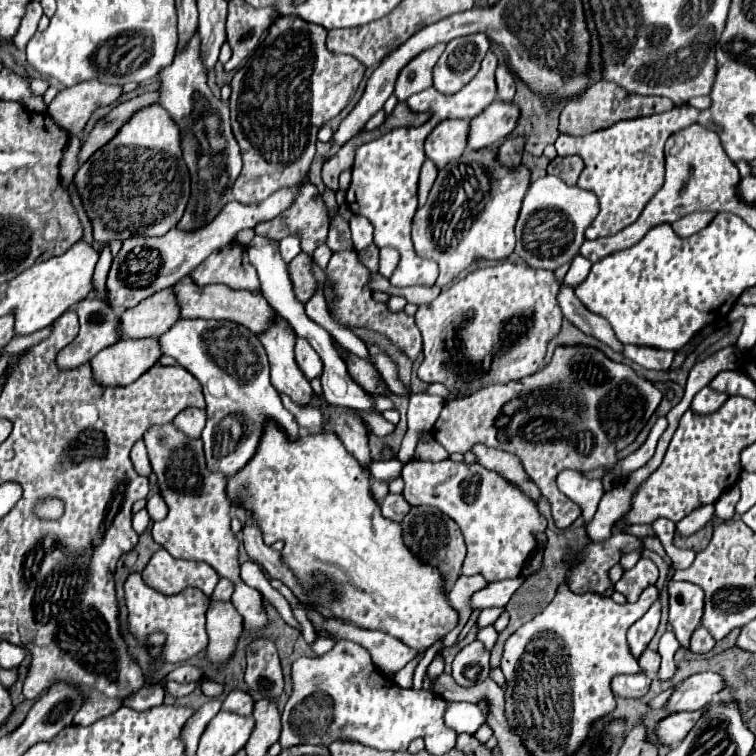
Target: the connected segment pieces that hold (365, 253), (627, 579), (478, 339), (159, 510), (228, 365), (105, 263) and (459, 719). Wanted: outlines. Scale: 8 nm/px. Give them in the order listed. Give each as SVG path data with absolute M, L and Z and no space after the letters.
M374 244L360 250L358 256L360 256L360 262L364 262L366 268L370 268L370 272L378 272L378 248Z
M641 557L638 564L632 570L626 570L622 580L616 582L616 590L624 594L628 602L636 602L648 586L656 584L656 580L658 580L656 564L648 558Z
M500 262L496 266L478 268L442 292L430 304L422 304L416 322L424 338L424 362L418 368L422 382L442 382L452 394L474 394L482 386L520 380L534 374L546 356L548 342L560 332L562 310L558 306L560 282L554 272L538 270L526 264Z
M156 494L156 496L152 496L152 498L148 500L146 510L148 510L148 514L150 514L150 518L152 518L152 520L164 520L164 518L166 518L166 514L168 514L166 502L162 500L162 496L160 496L160 494Z
M180 318L164 336L160 336L164 354L176 358L190 374L194 374L206 396L206 428L202 430L204 454L210 470L234 476L256 454L262 430L268 422L278 422L290 440L298 438L296 418L282 406L280 394L270 384L270 368L262 342L254 332L228 322L228 320L204 320L204 318Z
M106 244L102 248L102 254L100 254L100 260L98 260L98 266L96 266L96 272L94 272L94 290L98 296L102 296L102 300L106 300L106 292L102 292L106 286L106 274L110 270L110 262L112 262L113 256L110 254L110 246Z
M448 702L444 720L446 726L454 728L456 732L476 734L476 730L484 724L484 712L480 710L480 706L470 702Z

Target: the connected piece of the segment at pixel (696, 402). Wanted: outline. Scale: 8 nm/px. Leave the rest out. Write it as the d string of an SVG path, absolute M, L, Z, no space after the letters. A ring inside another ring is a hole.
M704 386L692 400L692 406L690 410L694 414L712 414L716 412L724 402L728 400L728 394L726 392L718 392L710 386Z

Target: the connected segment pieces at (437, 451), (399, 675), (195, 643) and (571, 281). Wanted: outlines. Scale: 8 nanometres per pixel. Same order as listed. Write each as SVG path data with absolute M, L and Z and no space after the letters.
M435 439L418 442L414 458L430 462L439 462L448 459L449 453Z
M424 652L419 653L418 656L404 666L402 670L398 670L398 672L396 672L394 682L396 682L398 686L402 686L402 688L412 688L412 682L410 682L410 680L412 680L412 672L414 672L418 662L420 662L423 656Z
M130 574L126 584L124 584L124 590L126 590L126 604L128 604L128 624L130 624L130 630L136 634L136 638L142 642L146 642L146 636L152 634L152 632L164 632L168 636L166 644L164 644L164 660L166 662L186 662L188 658L192 658L194 654L198 654L200 650L204 650L208 646L208 634L206 634L206 610L208 610L208 604L210 604L210 598L206 598L202 592L198 592L196 588L186 588L184 592L176 594L176 596L164 596L152 588L148 588L140 574Z
M576 256L576 258L572 260L572 266L570 266L570 270L568 270L568 274L566 274L566 278L564 278L566 286L576 288L576 286L582 282L582 278L586 278L586 274L590 272L590 268L592 268L592 264L590 264L590 262L586 262L586 258Z

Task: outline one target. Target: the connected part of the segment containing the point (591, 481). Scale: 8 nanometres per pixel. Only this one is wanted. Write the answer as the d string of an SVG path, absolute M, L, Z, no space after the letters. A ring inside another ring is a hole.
M566 470L564 474L558 474L556 482L558 482L558 488L582 508L582 518L588 522L594 516L596 506L604 494L602 480L600 478L586 478L580 472Z

